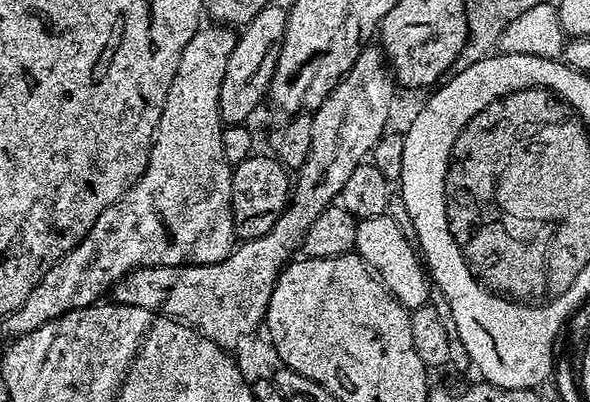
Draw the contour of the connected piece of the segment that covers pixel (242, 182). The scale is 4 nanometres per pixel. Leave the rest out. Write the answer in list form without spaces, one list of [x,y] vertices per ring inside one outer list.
[[[252,154],[245,162],[234,165],[232,174],[232,216],[235,235],[240,241],[261,238],[273,230],[277,218],[287,209],[293,192],[293,180],[288,169],[274,155]]]

